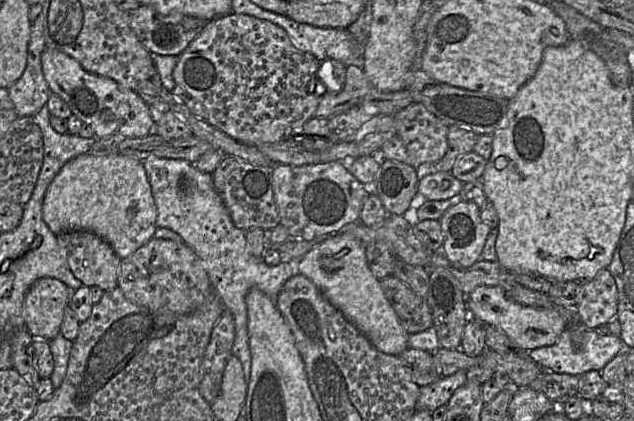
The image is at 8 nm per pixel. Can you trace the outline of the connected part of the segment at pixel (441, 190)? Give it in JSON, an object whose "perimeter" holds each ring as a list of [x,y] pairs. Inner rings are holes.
{"perimeter":[[[438,171],[419,180],[418,197],[427,200],[446,200],[458,197],[463,182],[450,172]]]}

